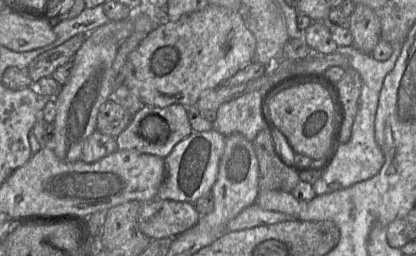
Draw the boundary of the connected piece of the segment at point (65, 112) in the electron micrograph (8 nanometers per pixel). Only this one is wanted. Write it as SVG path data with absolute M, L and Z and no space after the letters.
M133 18L108 23L87 34L85 41L72 59L69 79L56 98L56 117L52 150L65 161L80 160L85 140L95 131L101 106L113 92L112 64L120 45L134 32Z

